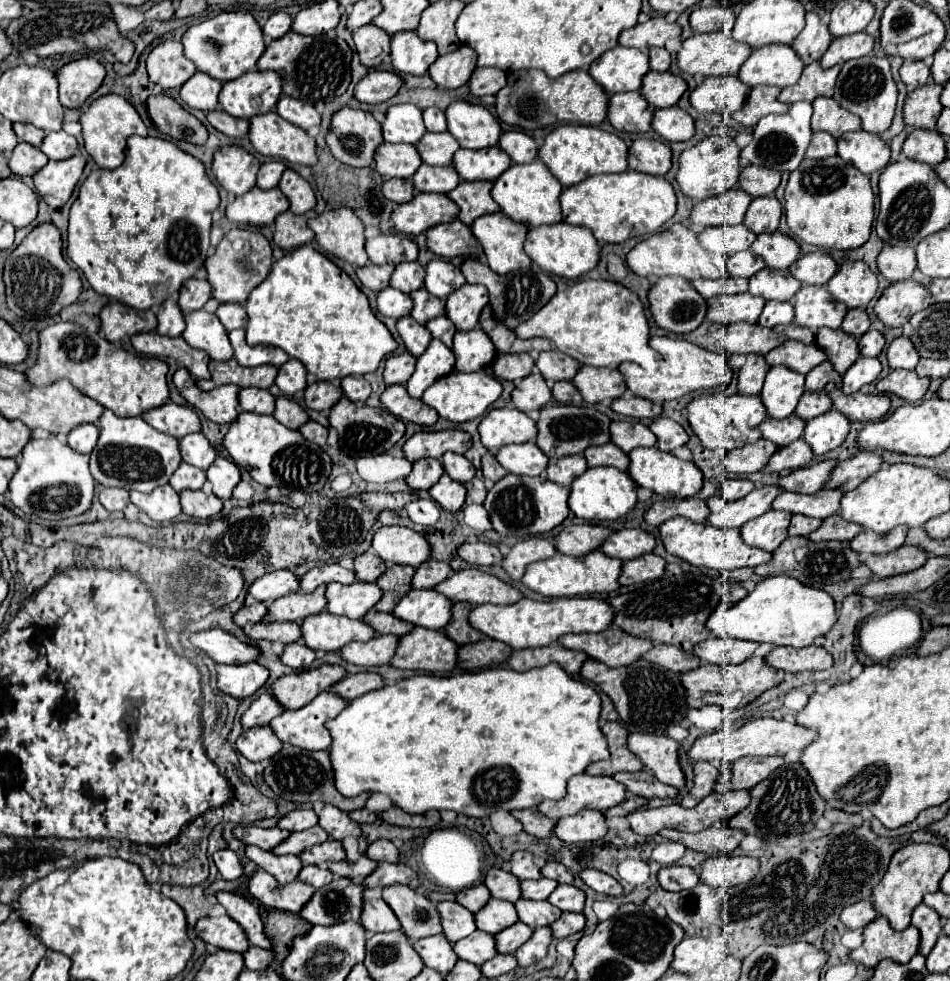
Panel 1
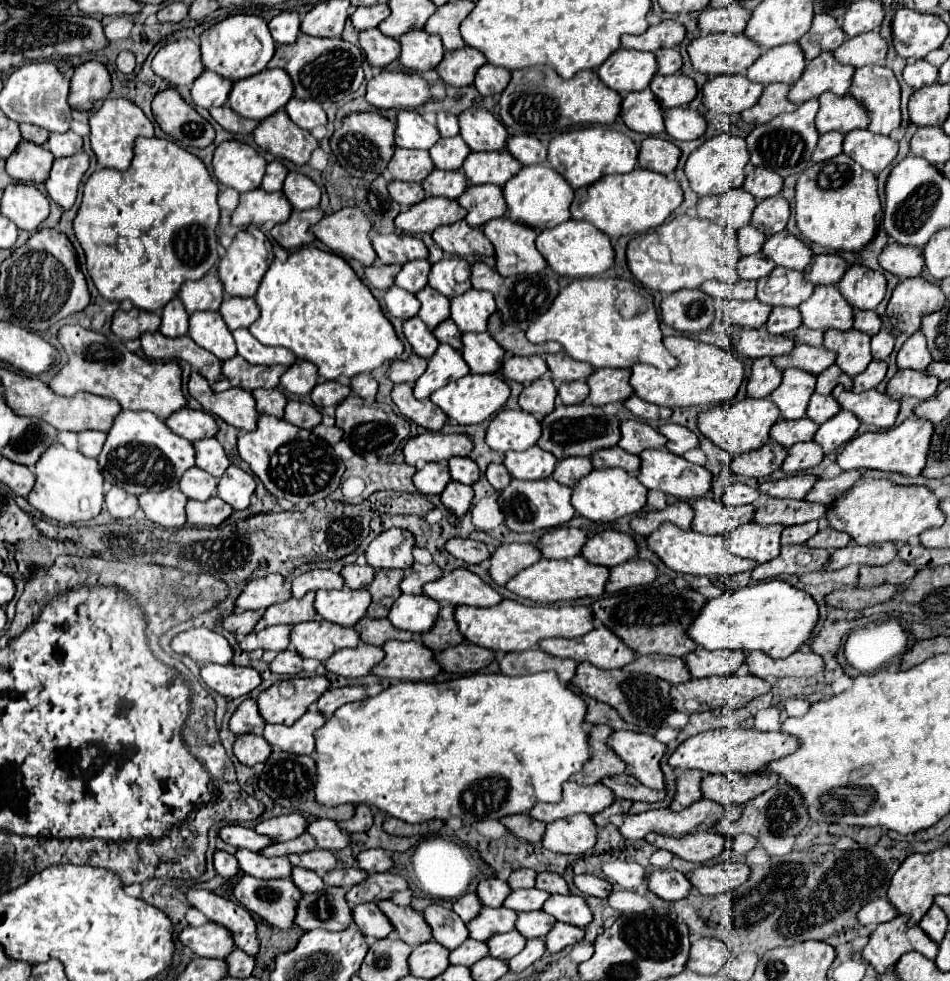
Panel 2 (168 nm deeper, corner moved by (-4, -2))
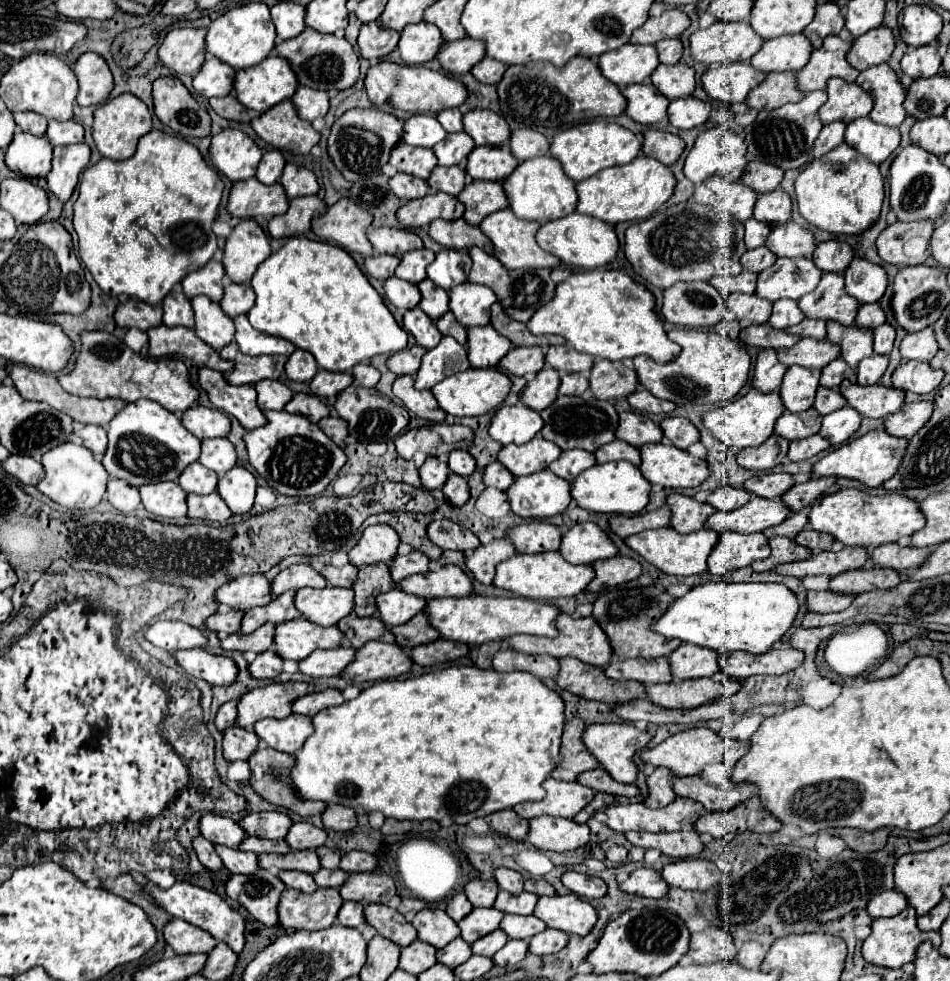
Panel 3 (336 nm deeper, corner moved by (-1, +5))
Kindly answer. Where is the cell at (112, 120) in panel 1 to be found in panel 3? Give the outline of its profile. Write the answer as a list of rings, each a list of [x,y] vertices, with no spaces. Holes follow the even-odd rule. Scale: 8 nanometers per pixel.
[[[123,93],[97,107],[95,123],[93,123],[93,139],[103,157],[123,161],[135,153],[139,137],[149,133],[151,127],[153,127],[153,123],[151,123],[151,113],[149,113],[147,105],[139,97],[135,97],[131,93]]]

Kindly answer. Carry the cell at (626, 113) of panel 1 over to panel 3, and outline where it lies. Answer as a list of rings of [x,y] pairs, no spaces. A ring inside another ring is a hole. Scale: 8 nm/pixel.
[[[651,81],[627,85],[623,89],[623,95],[627,99],[627,115],[641,123],[641,125],[653,125],[667,117],[669,99],[663,97]]]

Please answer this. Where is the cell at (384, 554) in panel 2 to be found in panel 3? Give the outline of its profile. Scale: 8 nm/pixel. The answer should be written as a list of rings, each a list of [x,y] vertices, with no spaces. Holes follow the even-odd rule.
[[[371,525],[363,531],[359,543],[349,551],[349,563],[365,567],[373,563],[389,563],[397,555],[399,535],[389,525]]]

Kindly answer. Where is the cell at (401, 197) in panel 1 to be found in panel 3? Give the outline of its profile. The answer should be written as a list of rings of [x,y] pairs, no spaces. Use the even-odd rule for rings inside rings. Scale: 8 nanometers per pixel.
[[[397,173],[389,181],[389,187],[403,201],[419,199],[419,197],[429,193],[429,185],[427,185],[425,179],[419,179],[419,177],[413,177],[413,175],[405,175],[405,173]]]

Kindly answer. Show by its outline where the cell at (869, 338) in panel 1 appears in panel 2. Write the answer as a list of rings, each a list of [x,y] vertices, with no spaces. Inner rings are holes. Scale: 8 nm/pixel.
[[[882,328],[876,336],[872,336],[872,358],[874,360],[886,360],[894,348],[894,336]]]

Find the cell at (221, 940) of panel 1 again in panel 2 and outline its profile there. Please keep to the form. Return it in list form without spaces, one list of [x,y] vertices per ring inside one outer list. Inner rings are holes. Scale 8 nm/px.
[[[208,922],[204,926],[188,926],[182,930],[180,940],[192,952],[204,958],[226,958],[236,948],[232,934],[216,922]]]

